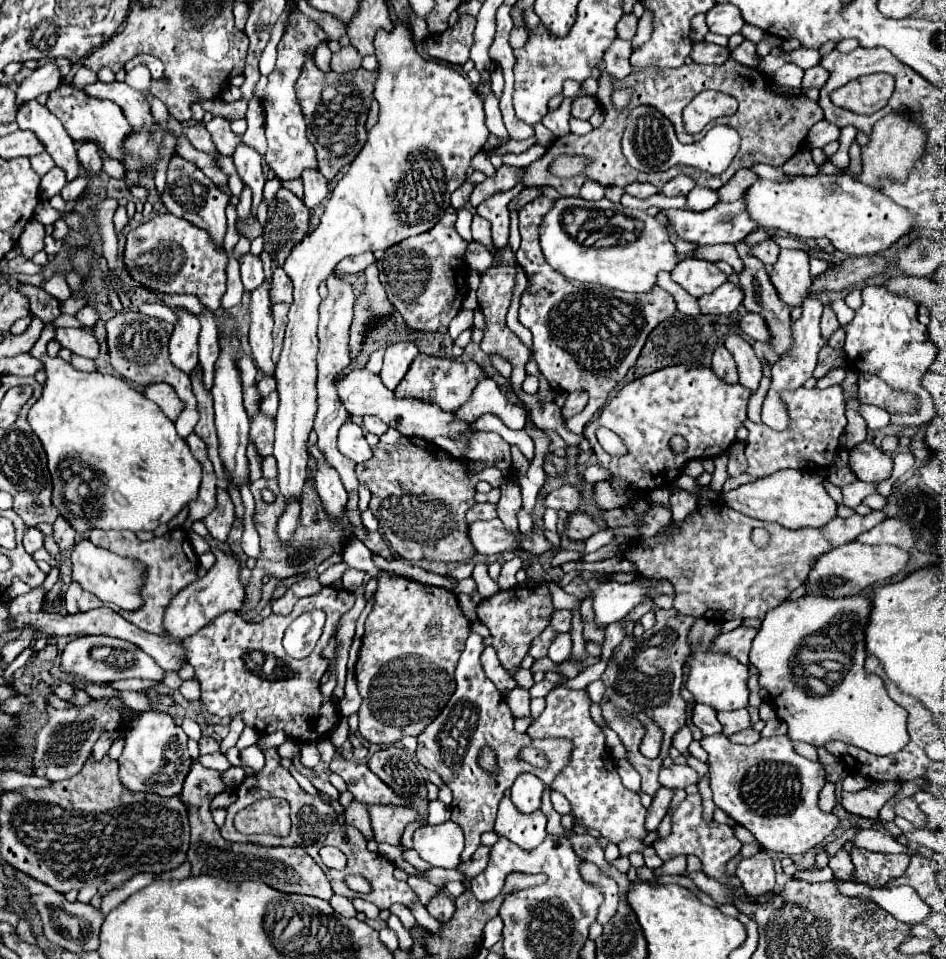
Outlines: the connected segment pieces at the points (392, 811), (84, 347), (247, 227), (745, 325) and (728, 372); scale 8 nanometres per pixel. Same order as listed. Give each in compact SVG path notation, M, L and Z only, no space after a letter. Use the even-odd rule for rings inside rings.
M374 805L374 807L368 807L368 813L370 813L372 829L374 829L374 841L390 843L390 845L398 845L404 833L404 827L410 821L418 819L418 813L410 807Z
M56 329L54 337L62 347L70 349L72 353L78 353L82 357L94 359L98 355L98 343L92 331L84 329Z
M250 217L248 221L244 221L244 223L238 223L238 227L240 227L240 231L242 231L248 239L256 239L256 237L262 233L260 223L258 223L258 221L254 221L252 217Z
M754 313L744 315L740 321L740 327L746 335L754 337L756 341L762 341L762 343L770 341L770 331L766 327L766 319L762 319L760 315L754 315Z
M718 343L716 345L714 357L712 357L712 367L714 367L714 373L718 377L722 377L726 383L736 383L738 381L736 363L734 363L730 351L724 347L724 343Z

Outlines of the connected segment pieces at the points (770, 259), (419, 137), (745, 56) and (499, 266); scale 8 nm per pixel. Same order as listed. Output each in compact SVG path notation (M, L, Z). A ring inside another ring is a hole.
M766 239L758 247L752 249L752 255L756 255L760 261L764 261L764 265L766 263L776 263L778 253L780 253L780 247L772 239Z
M396 19L392 31L378 31L374 37L376 59L378 59L378 79L374 83L374 97L380 103L380 119L368 131L368 141L362 151L352 161L348 173L338 181L332 195L328 197L324 215L320 217L318 227L290 251L284 271L294 283L294 303L290 305L288 325L284 347L276 365L276 381L280 407L276 415L276 441L274 441L274 457L278 461L278 487L282 497L286 499L286 507L276 523L276 535L280 541L290 541L300 519L300 495L306 483L306 441L312 431L314 415L316 415L316 353L318 353L318 285L328 279L330 271L344 259L354 257L364 251L378 251L396 245L398 241L424 233L432 229L442 213L450 207L450 195L466 181L466 169L470 167L470 159L484 147L490 131L486 127L486 115L480 97L472 89L472 83L452 71L448 65L440 65L436 61L426 61L418 55L412 41L412 27L404 19Z
M744 41L744 43L740 43L736 49L732 49L730 57L736 59L738 63L746 65L746 67L756 67L756 65L758 65L756 43L752 43L752 41Z
M510 247L500 249L498 257L500 257L500 263L494 263L490 267L490 271L480 275L478 303L480 303L480 309L482 309L484 317L486 317L486 331L484 331L484 339L482 339L480 347L486 353L500 353L502 357L506 357L512 363L512 377L510 377L512 379L512 387L514 387L514 391L518 393L520 399L526 399L526 395L522 393L520 387L522 387L524 379L528 377L526 363L530 359L530 349L506 325L506 313L508 313L510 301L512 301L512 291L514 291L514 285L516 285L516 265L512 265L512 251L510 251Z

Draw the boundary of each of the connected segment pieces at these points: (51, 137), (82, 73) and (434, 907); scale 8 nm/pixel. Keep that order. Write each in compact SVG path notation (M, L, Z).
M36 99L22 103L22 107L18 107L16 123L20 129L30 129L36 133L36 137L44 143L46 153L50 153L54 163L66 171L68 181L78 175L76 145L62 127L60 119L54 117L46 105L40 105Z
M80 65L78 73L74 75L74 81L72 81L72 85L74 85L74 87L78 87L78 89L84 89L84 85L92 83L94 79L98 79L98 77L96 77L96 73L94 73L94 71L90 71L88 67Z
M436 893L430 903L428 903L428 913L438 919L438 921L446 921L450 919L450 915L454 913L454 901L446 895L446 893Z

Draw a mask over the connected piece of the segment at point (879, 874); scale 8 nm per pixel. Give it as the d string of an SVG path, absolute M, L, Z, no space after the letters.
M852 849L852 863L856 867L856 881L868 883L870 887L884 887L888 879L904 875L910 855L884 855L884 853L870 853L864 849Z

